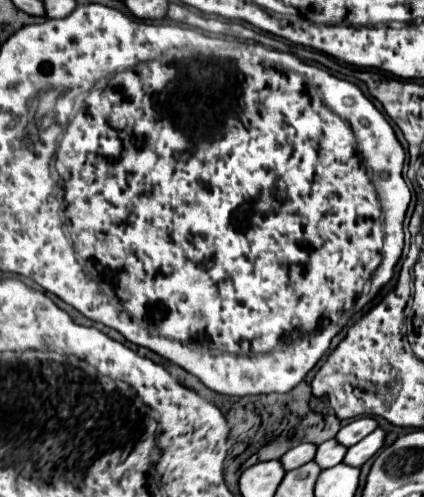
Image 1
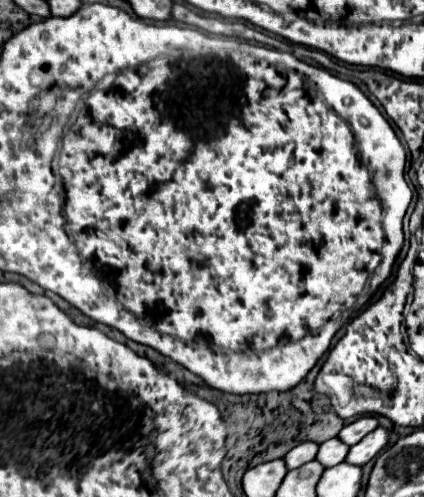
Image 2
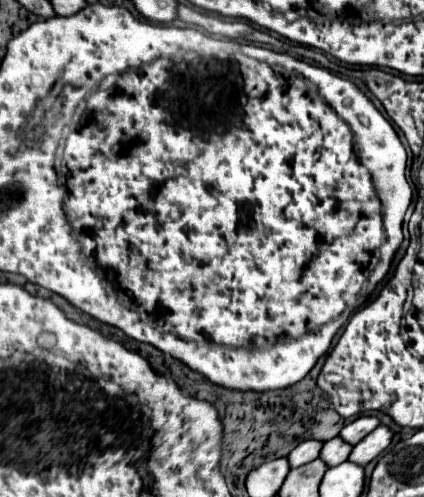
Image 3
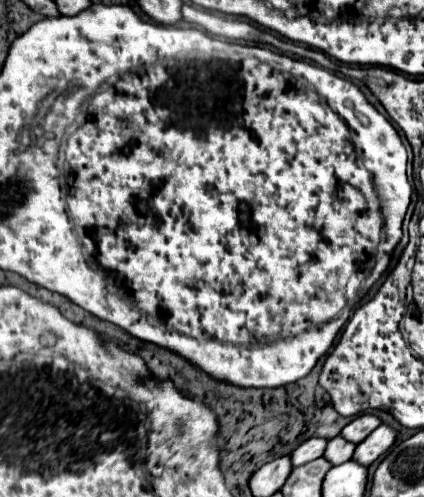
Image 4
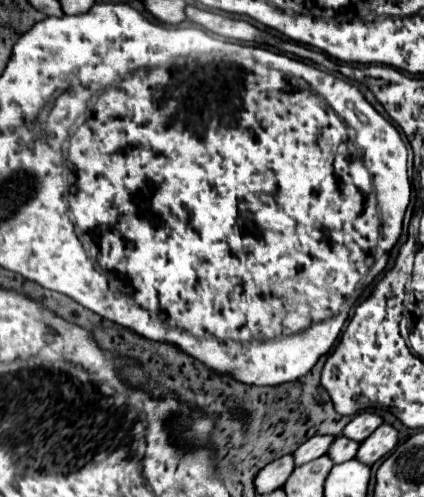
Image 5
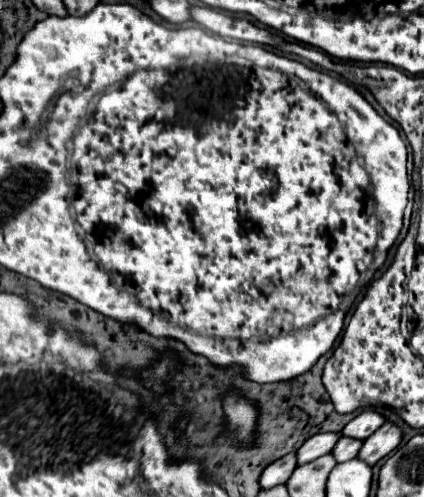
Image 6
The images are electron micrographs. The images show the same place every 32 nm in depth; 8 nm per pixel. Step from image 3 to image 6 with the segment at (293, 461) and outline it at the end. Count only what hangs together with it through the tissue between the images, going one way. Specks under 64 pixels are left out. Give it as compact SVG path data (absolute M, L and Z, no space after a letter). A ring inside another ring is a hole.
M320 432L320 434L314 434L312 438L308 438L296 452L296 460L298 460L298 466L300 464L306 464L306 462L312 462L324 454L328 454L336 440L340 438L340 434L332 434L332 432Z

